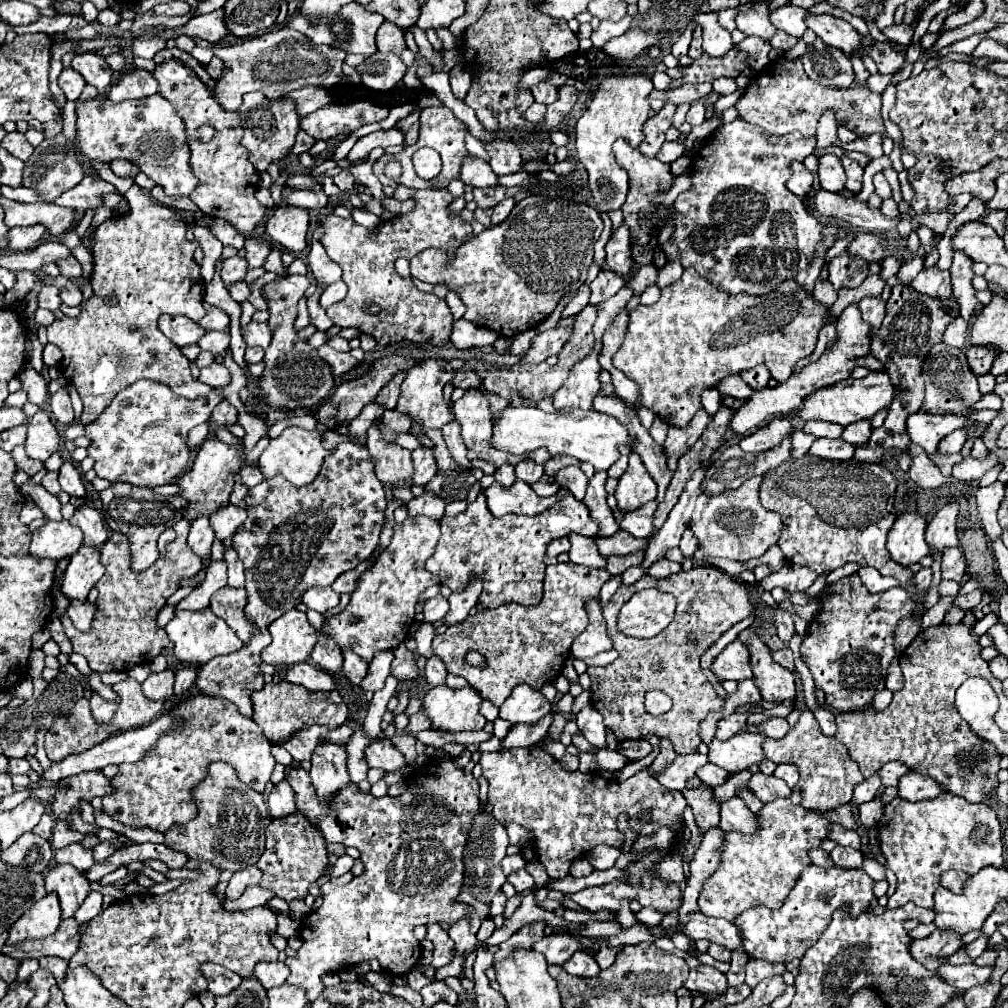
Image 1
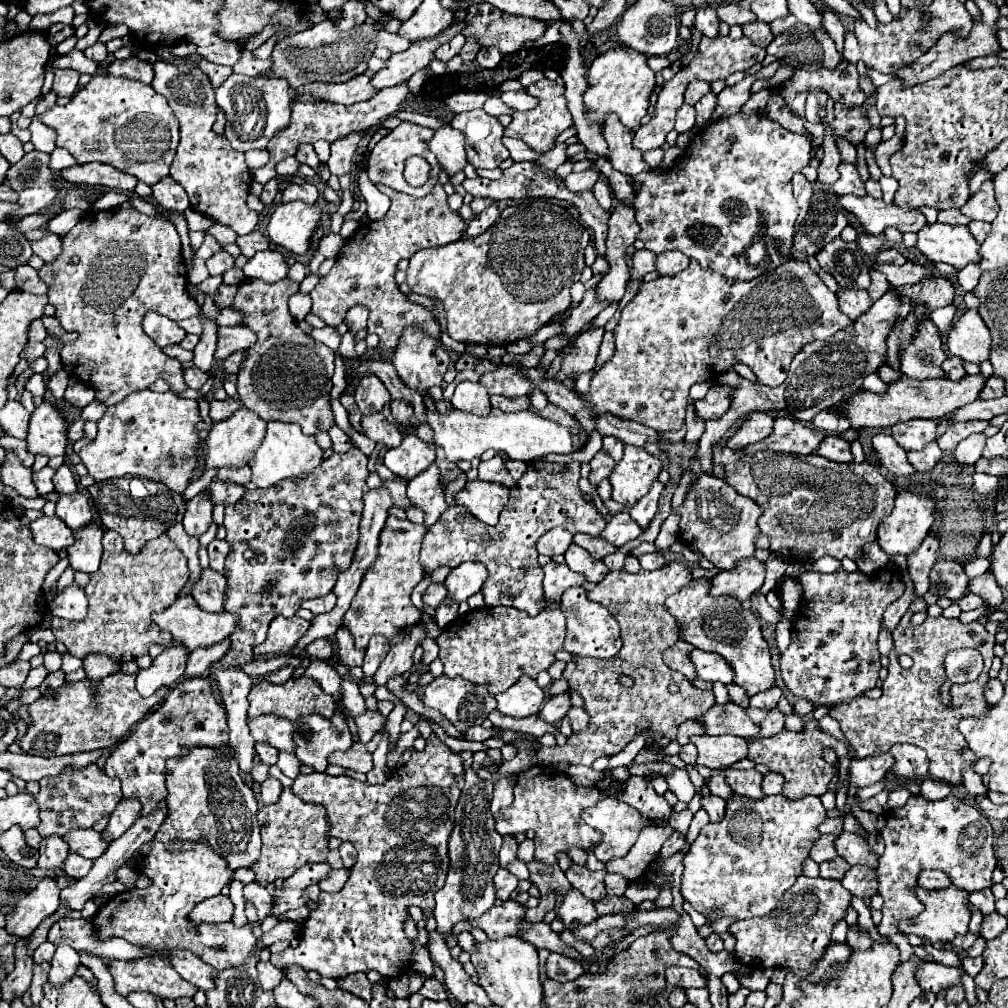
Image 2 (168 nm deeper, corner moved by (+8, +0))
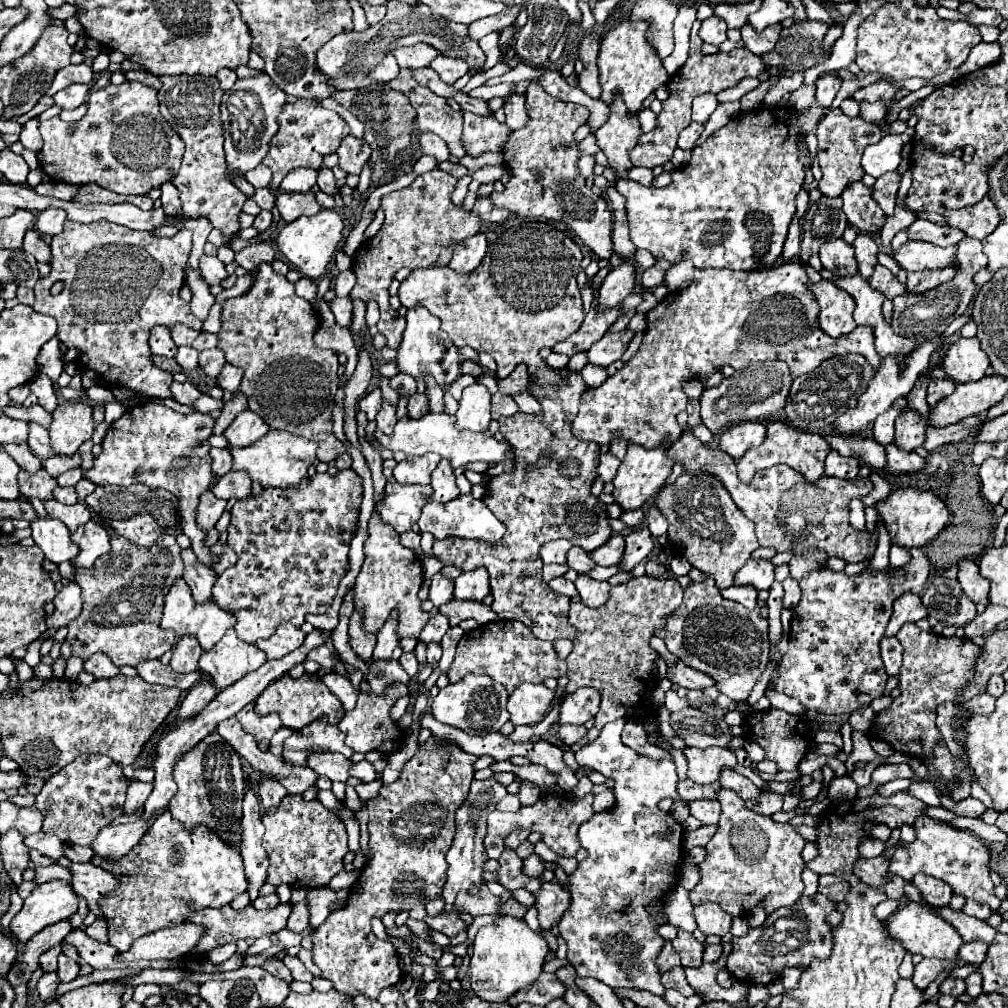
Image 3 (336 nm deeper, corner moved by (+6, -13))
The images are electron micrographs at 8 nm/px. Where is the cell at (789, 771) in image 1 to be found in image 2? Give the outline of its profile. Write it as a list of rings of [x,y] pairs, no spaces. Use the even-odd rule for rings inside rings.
[[[767,773],[765,779],[763,779],[763,793],[765,795],[779,795],[781,789],[783,789],[783,777],[779,773]]]

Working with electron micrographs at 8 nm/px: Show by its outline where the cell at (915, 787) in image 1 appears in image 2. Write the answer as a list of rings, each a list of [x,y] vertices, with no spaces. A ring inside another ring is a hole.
[[[925,779],[921,783],[921,795],[925,799],[943,799],[947,795],[951,795],[951,785],[943,783],[943,781],[933,781],[933,779]]]

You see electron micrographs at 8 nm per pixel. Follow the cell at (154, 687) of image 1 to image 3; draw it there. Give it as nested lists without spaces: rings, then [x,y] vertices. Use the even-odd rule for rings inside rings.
[[[193,636],[181,638],[173,648],[173,658],[171,658],[169,666],[177,674],[189,674],[197,668],[197,660],[201,654],[203,654],[203,650],[201,650],[197,638],[193,638]]]

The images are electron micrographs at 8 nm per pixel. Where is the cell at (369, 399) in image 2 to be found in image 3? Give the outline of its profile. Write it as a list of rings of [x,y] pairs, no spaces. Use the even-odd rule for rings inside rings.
[[[373,388],[367,396],[363,396],[363,398],[359,400],[357,408],[359,408],[359,410],[363,410],[363,412],[367,414],[367,418],[369,418],[369,420],[375,420],[375,416],[377,416],[377,412],[379,412],[381,402],[383,402],[383,398],[381,398],[381,390],[379,390],[379,388]]]

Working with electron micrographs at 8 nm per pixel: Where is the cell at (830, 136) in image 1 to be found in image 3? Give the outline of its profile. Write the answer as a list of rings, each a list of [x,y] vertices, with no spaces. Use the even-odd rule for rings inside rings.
[[[823,76],[823,78],[817,78],[815,86],[817,86],[817,92],[815,92],[815,94],[817,94],[819,106],[829,108],[831,102],[835,100],[835,94],[837,94],[839,88],[841,88],[841,82],[839,82],[839,78],[835,78],[835,76]]]

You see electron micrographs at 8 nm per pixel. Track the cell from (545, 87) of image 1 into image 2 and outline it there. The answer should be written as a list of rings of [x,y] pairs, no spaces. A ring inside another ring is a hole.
[[[519,89],[519,91],[507,91],[507,93],[501,93],[501,99],[503,103],[513,109],[513,111],[529,111],[537,105],[537,99],[531,97],[525,89]]]

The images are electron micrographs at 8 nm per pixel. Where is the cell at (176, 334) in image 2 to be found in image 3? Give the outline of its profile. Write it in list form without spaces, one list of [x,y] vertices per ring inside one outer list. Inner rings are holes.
[[[153,326],[151,328],[151,336],[149,336],[149,346],[153,354],[165,356],[165,358],[173,358],[175,356],[175,342],[171,338],[171,330],[165,326]]]

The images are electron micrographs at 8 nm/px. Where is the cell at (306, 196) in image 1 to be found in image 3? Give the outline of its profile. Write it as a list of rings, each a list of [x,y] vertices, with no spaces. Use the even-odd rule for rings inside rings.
[[[281,192],[281,194],[277,194],[275,204],[277,204],[279,214],[285,222],[293,222],[299,216],[313,216],[321,210],[313,192],[305,192],[305,194]]]

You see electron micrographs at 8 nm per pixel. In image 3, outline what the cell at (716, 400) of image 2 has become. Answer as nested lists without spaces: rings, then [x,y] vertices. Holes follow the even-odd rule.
[[[755,362],[743,370],[737,370],[731,378],[715,388],[705,388],[701,394],[701,420],[711,432],[721,432],[729,424],[735,426],[745,420],[761,420],[783,408],[791,388],[791,376],[785,362]]]

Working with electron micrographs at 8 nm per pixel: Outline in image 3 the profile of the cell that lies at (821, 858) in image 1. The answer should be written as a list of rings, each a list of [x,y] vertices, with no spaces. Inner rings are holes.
[[[805,868],[801,876],[803,876],[803,884],[805,884],[805,892],[803,892],[803,894],[805,894],[805,896],[815,894],[815,892],[817,892],[817,878],[819,878],[819,876],[817,876],[815,872],[811,872],[809,868]]]

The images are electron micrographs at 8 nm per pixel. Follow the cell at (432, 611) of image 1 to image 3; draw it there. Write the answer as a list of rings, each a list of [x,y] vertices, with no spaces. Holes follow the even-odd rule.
[[[435,574],[431,580],[431,586],[429,586],[429,600],[439,608],[439,606],[451,602],[451,598],[453,598],[453,580],[449,580],[441,574]]]

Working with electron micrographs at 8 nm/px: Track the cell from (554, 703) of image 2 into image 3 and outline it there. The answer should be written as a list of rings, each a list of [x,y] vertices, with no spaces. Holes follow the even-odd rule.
[[[579,688],[575,694],[565,696],[561,704],[559,724],[585,724],[599,710],[599,692],[591,688]]]

